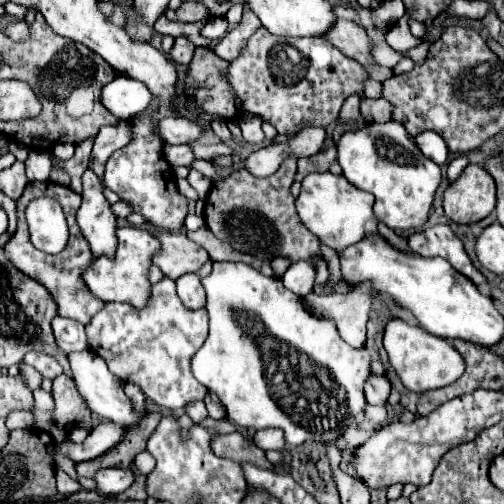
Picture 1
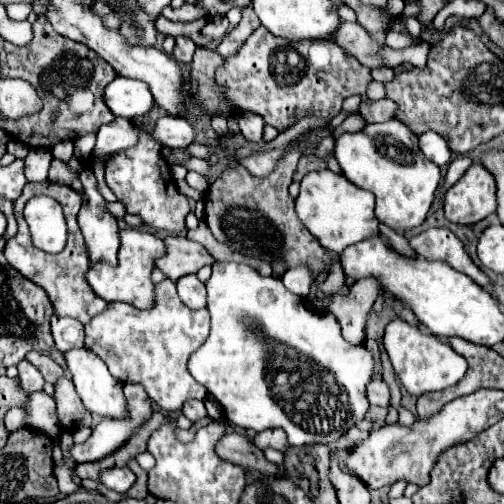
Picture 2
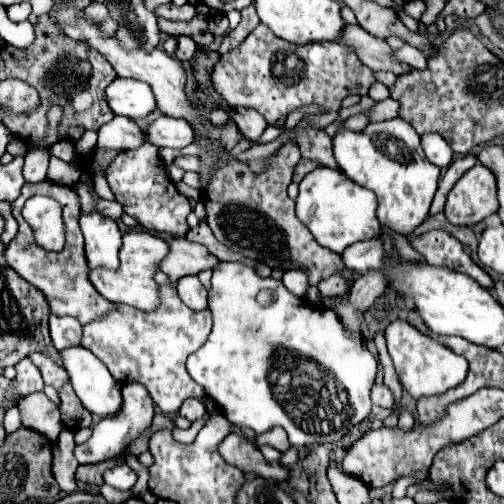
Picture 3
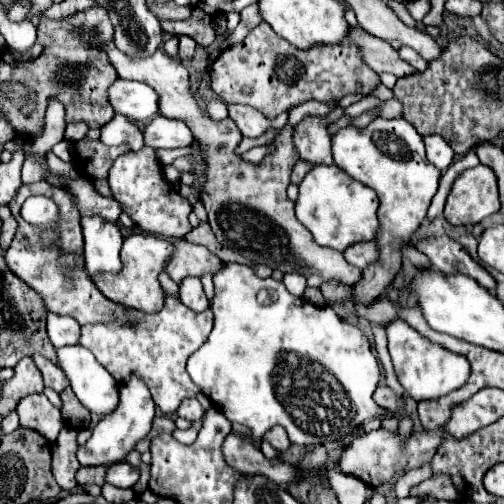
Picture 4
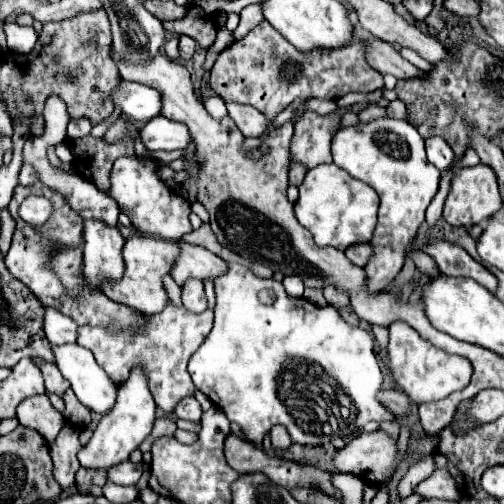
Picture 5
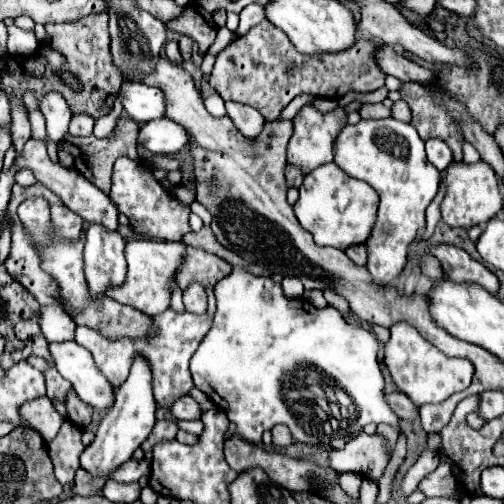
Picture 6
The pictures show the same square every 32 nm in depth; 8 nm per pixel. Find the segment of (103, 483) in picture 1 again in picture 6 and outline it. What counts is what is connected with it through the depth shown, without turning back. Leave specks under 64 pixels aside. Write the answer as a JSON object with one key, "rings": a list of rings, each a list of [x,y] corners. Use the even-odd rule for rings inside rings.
{"rings":[[[128,460],[110,474],[110,480],[122,482],[122,484],[132,484],[132,482],[138,482],[140,476],[148,474],[148,470],[150,470],[150,464],[146,460],[140,460],[140,462]]]}

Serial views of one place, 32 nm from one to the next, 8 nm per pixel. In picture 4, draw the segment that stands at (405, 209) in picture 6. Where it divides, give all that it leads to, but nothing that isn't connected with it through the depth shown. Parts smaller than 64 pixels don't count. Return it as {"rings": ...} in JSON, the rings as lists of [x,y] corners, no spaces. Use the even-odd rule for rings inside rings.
{"rings":[[[376,118],[364,130],[356,130],[352,126],[342,128],[332,138],[332,154],[338,168],[342,168],[350,178],[372,188],[380,198],[380,228],[376,234],[380,260],[378,264],[362,272],[362,278],[352,294],[352,298],[360,304],[372,304],[374,298],[380,298],[384,294],[384,290],[392,282],[392,276],[402,266],[402,258],[398,252],[400,242],[408,242],[426,218],[430,200],[438,190],[440,170],[426,160],[422,136],[404,118]]]}

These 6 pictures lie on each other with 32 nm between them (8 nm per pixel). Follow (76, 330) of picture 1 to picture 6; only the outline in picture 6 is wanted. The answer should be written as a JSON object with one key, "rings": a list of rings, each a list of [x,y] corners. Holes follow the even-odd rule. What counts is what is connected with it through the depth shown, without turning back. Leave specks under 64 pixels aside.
{"rings":[[[60,304],[42,306],[40,328],[42,328],[42,334],[46,336],[46,340],[52,344],[74,340],[74,332],[76,332],[74,320],[62,310]]]}

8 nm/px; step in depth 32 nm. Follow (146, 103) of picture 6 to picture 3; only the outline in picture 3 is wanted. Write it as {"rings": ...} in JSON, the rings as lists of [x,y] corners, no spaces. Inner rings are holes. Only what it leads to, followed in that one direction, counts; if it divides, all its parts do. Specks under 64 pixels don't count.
{"rings":[[[116,78],[106,88],[106,96],[112,112],[130,120],[144,118],[156,108],[156,100],[150,86],[130,78]]]}

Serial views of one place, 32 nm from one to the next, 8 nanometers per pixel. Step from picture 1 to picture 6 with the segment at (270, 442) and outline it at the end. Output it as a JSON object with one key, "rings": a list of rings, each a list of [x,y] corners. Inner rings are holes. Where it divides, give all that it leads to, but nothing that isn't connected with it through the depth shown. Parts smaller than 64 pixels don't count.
{"rings":[[[274,426],[272,428],[272,444],[276,446],[276,448],[286,448],[286,446],[290,446],[294,440],[292,440],[292,436],[290,436],[290,430],[286,428],[286,426]]]}

